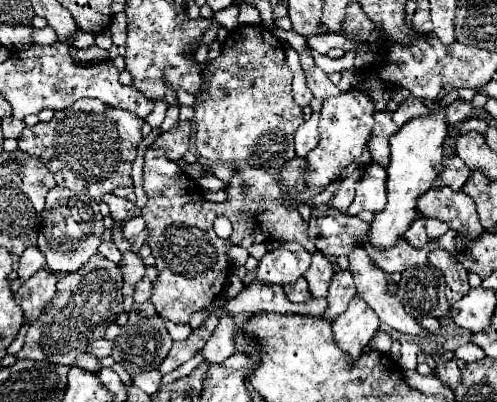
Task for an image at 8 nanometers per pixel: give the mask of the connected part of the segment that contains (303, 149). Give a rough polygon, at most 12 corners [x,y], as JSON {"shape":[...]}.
{"shape":[[319,113],[295,133],[297,157],[307,157],[319,143]]}

